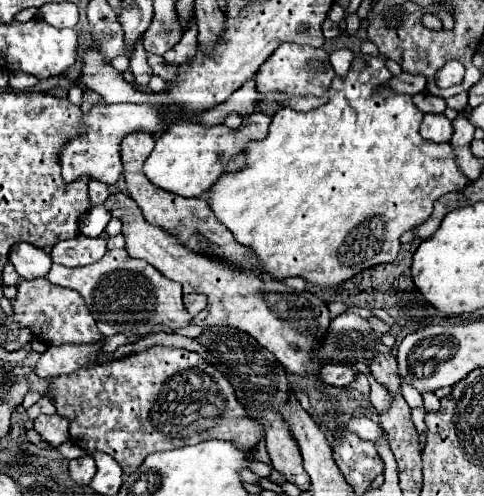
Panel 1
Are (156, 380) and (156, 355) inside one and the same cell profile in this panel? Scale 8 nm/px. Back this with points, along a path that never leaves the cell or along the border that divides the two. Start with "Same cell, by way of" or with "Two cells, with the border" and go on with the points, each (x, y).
Same cell, by way of (157, 368)

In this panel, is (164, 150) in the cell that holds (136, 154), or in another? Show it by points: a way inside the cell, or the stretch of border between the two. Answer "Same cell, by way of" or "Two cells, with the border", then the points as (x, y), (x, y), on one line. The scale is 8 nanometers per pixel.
Two cells, with the border (156, 141), (153, 151), (143, 164), (143, 172), (149, 179), (149, 182), (152, 182), (157, 188), (162, 188), (179, 196), (187, 198), (201, 197)

